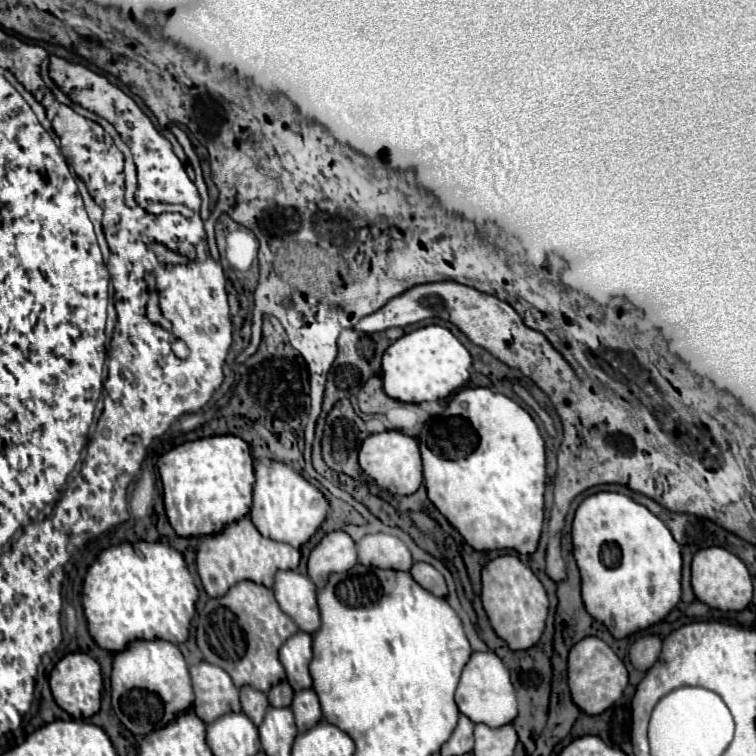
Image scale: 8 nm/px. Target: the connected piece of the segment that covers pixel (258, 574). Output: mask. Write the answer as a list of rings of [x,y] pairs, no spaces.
[[[250,517],[224,525],[214,535],[204,535],[196,551],[196,569],[210,597],[218,597],[226,593],[230,585],[236,585],[238,581],[246,581],[246,579],[272,589],[274,573],[282,569],[296,569],[298,563],[300,563],[298,549],[294,549],[288,543],[278,543],[268,537],[262,537],[254,527],[254,523],[250,521]]]

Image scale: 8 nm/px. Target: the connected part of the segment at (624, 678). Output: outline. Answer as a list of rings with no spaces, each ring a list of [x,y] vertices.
[[[584,637],[578,641],[568,655],[568,687],[572,701],[588,715],[600,715],[612,707],[628,685],[628,671],[616,653],[598,637]]]

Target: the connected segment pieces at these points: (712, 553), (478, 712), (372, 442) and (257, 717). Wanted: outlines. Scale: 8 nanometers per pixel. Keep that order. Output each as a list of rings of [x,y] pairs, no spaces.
[[[722,547],[700,549],[692,559],[692,589],[694,595],[720,611],[742,611],[752,601],[752,579],[746,565]]]
[[[492,651],[486,653],[472,653],[470,661],[466,663],[466,669],[462,671],[458,689],[456,689],[456,705],[462,715],[470,717],[474,723],[484,723],[484,725],[506,725],[506,721],[514,721],[518,715],[518,701],[514,687],[510,683],[508,669],[502,665],[500,657]]]
[[[382,431],[368,435],[360,447],[358,463],[368,477],[394,495],[412,495],[422,485],[422,459],[418,443],[414,437],[408,437],[402,431]]]
[[[244,685],[240,689],[240,703],[242,703],[242,711],[246,717],[250,717],[250,721],[254,725],[260,725],[262,723],[262,717],[266,713],[266,707],[268,707],[268,699],[262,691],[258,689],[252,689],[248,685]]]

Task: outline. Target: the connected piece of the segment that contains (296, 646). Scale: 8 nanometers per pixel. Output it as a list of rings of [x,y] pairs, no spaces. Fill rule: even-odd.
[[[298,631],[288,637],[280,647],[280,661],[286,669],[286,679],[294,691],[310,689],[312,677],[308,673],[308,665],[312,659],[312,637],[308,633]]]

